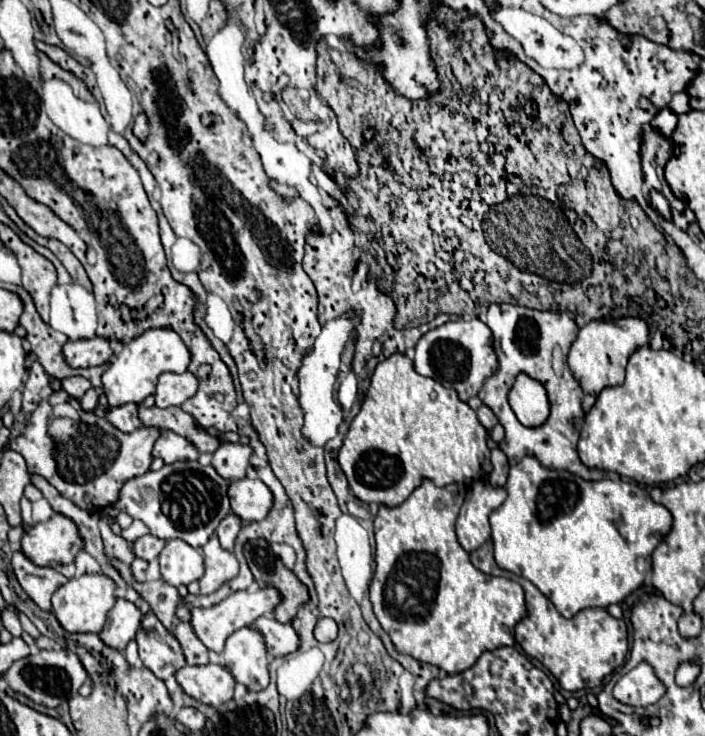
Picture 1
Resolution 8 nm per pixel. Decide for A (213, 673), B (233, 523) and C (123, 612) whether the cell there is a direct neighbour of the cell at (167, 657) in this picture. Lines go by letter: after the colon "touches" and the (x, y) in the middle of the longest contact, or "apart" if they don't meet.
A: touches (179, 668)
B: apart
C: touches (137, 628)

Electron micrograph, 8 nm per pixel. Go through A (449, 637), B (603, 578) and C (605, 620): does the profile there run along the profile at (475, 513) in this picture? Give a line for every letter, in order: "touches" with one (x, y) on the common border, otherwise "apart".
A: touches (455, 524)
B: touches (493, 510)
C: touches (480, 545)

